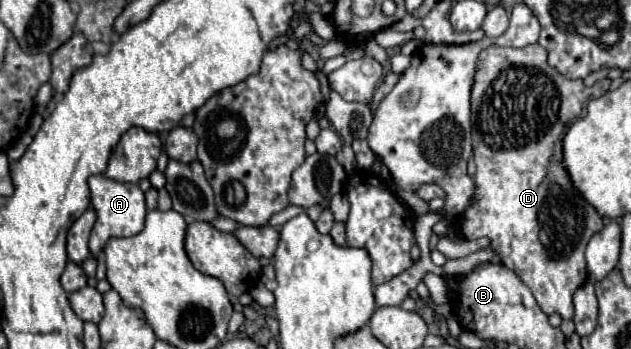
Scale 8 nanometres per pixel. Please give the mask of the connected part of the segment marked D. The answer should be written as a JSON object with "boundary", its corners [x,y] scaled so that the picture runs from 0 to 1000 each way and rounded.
{"boundary":[[[845,126],[832,138],[775,132],[765,143],[746,264],[756,585],[746,585],[724,625],[724,642],[740,688],[775,682],[778,716],[791,728],[791,751],[829,802],[829,814],[845,837],[857,888],[864,900],[883,894],[892,917],[908,911],[908,837],[930,802],[927,705],[937,676],[956,653],[956,625],[914,550],[914,539],[905,533],[905,510],[892,481],[892,441],[886,424],[880,424],[880,413],[889,413],[886,395],[899,378],[895,361],[921,338],[924,298],[959,269],[962,246],[965,229],[952,229],[940,252],[927,252],[924,229],[892,223],[867,183],[867,149],[854,126]]]}

